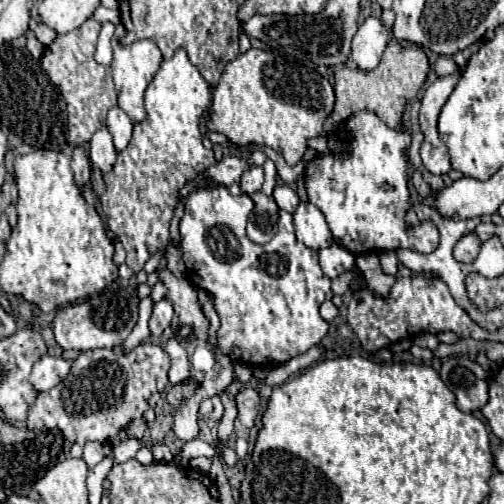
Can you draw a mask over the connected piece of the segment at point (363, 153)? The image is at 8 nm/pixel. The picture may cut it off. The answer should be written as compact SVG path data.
M355 111L339 125L335 135L347 143L345 149L333 155L321 153L305 167L309 201L325 215L333 241L355 257L371 251L395 251L395 247L421 253L435 251L439 235L433 223L405 227L405 211L411 207L409 159L405 153L409 149L411 135L405 125L401 123L397 129L391 129L371 111Z

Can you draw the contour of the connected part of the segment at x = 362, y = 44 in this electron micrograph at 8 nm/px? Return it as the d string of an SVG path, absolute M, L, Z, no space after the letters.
M369 15L353 39L351 61L355 61L355 65L363 71L375 69L381 61L387 41L389 41L387 27L381 23L381 19Z

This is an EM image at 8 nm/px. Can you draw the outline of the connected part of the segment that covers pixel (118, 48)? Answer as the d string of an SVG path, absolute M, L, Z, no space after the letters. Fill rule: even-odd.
M119 23L115 27L115 35L111 39L113 43L113 63L111 63L111 73L113 73L113 81L115 81L115 89L119 95L119 107L133 119L133 123L139 123L145 119L145 107L143 107L143 93L147 89L147 85L151 83L153 75L157 73L163 57L159 47L149 41L149 39L141 39L129 45L121 45L121 39L125 37L125 27Z

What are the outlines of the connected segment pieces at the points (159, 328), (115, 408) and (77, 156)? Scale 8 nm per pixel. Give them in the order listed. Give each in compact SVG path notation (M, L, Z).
M167 299L155 303L153 315L151 315L151 319L149 319L149 331L151 331L151 337L153 337L153 339L161 337L161 333L169 327L171 317L173 317L173 307L171 307L171 303L169 303Z
M141 343L129 355L121 355L113 349L91 349L81 353L71 373L61 385L51 391L39 393L37 401L29 409L29 429L73 429L73 441L85 445L87 441L107 441L117 435L135 417L141 417L149 409L153 393L163 393L169 385L169 355L161 345Z
M79 145L73 149L71 169L73 169L73 173L75 173L75 181L77 181L77 185L83 187L83 185L89 181L91 165L89 165L89 159L87 159L87 155L85 155L85 149L79 147Z

